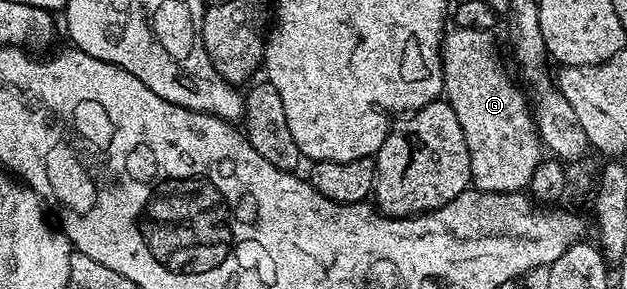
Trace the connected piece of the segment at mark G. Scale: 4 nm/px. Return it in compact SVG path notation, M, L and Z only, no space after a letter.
M456 27L446 29L441 39L441 71L443 72L443 91L444 101L448 102L451 108L455 108L455 116L459 116L459 128L463 128L463 136L467 142L467 152L471 156L471 176L473 177L472 185L483 192L499 192L500 194L516 194L524 191L529 185L531 176L535 168L541 162L543 157L543 147L541 137L537 134L537 124L533 121L533 111L526 95L513 87L511 79L505 75L505 70L501 67L501 58L497 55L497 42L489 35L488 29L471 29L469 27Z

